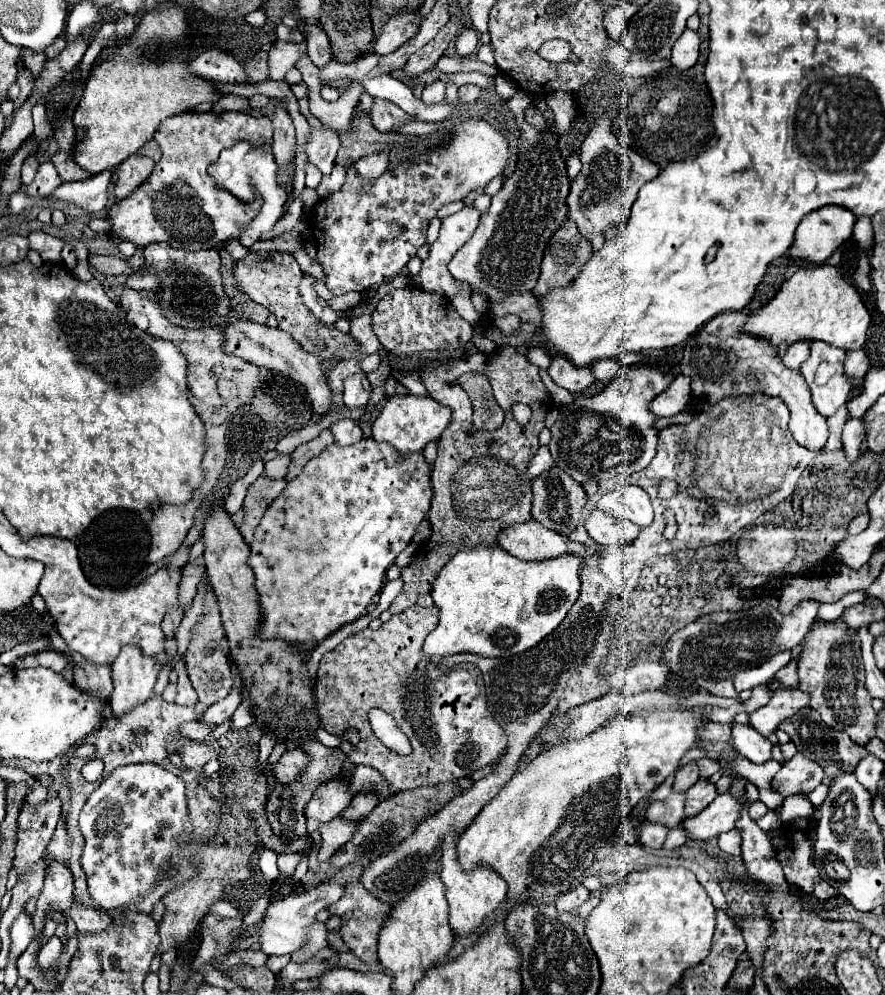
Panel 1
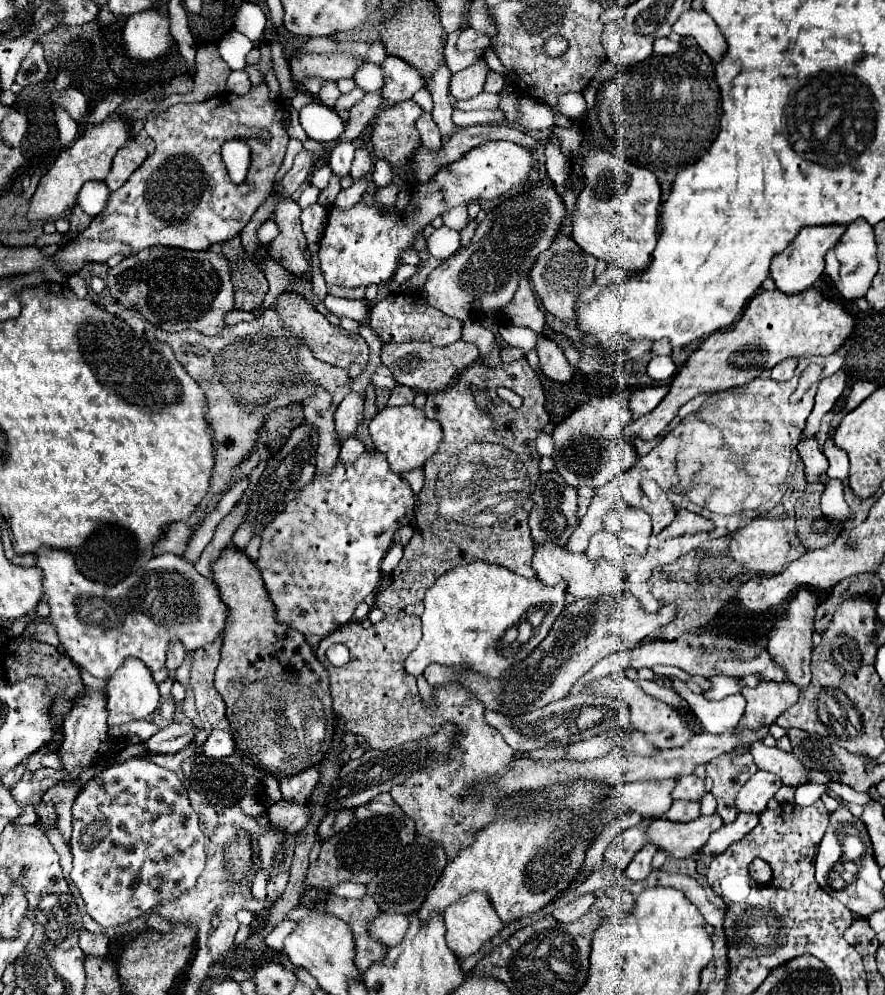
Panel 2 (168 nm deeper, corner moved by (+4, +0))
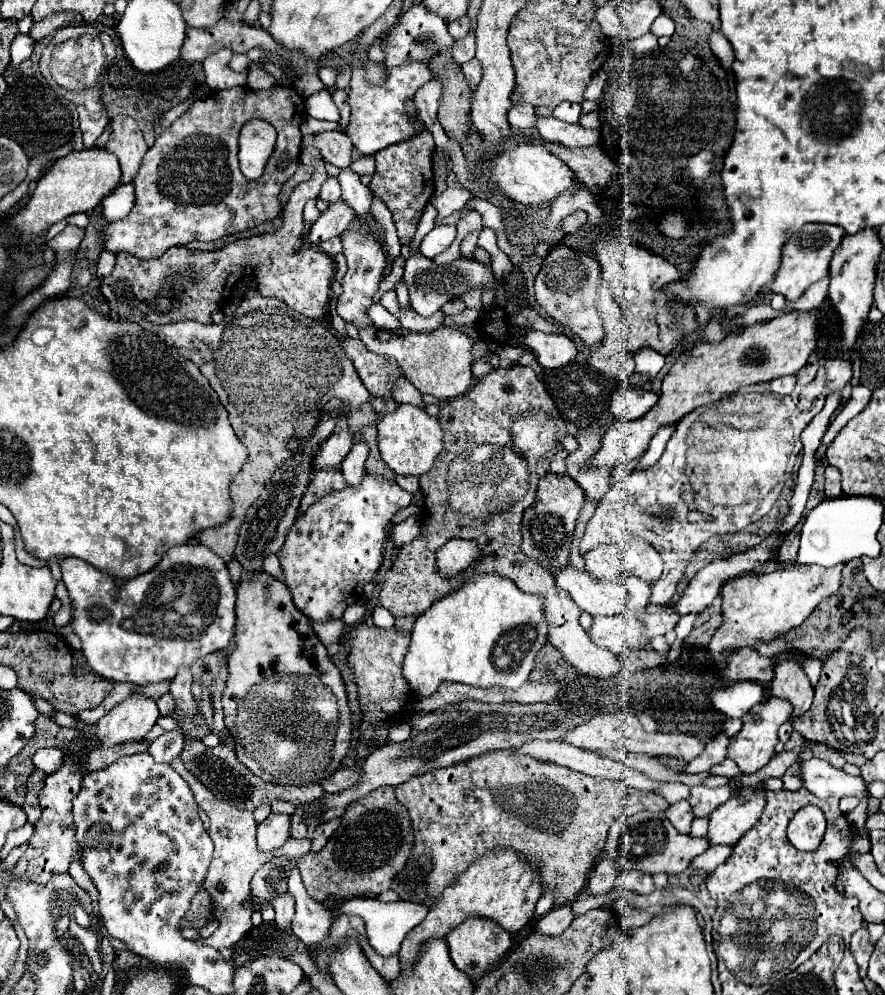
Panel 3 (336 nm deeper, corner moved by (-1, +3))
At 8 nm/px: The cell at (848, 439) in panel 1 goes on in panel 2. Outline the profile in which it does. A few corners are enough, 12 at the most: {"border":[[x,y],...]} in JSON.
{"border":[[833,437],[823,445],[829,459],[829,479],[845,481],[847,453],[835,447]]}

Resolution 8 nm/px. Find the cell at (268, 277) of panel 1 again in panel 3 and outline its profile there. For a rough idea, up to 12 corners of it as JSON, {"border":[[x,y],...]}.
{"border":[[338,334],[370,394],[388,398],[402,374],[392,358]]}

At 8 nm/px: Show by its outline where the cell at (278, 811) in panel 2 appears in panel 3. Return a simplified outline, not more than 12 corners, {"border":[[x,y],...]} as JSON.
{"border":[[290,816],[258,824],[258,848],[276,850],[290,836]]}

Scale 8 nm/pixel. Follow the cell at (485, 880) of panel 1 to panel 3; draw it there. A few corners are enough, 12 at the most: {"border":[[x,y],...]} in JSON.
{"border":[[470,916],[446,936],[450,958],[470,978],[512,946],[494,920]]}

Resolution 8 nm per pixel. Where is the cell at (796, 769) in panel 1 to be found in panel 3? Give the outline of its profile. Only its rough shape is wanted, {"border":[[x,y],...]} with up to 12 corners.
{"border":[[766,786],[710,814],[710,844],[736,844],[762,816]]}

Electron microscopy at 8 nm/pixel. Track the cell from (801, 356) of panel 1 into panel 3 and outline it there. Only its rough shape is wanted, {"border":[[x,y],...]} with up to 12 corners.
{"border":[[780,376],[770,382],[772,392],[792,394],[796,376]]}

